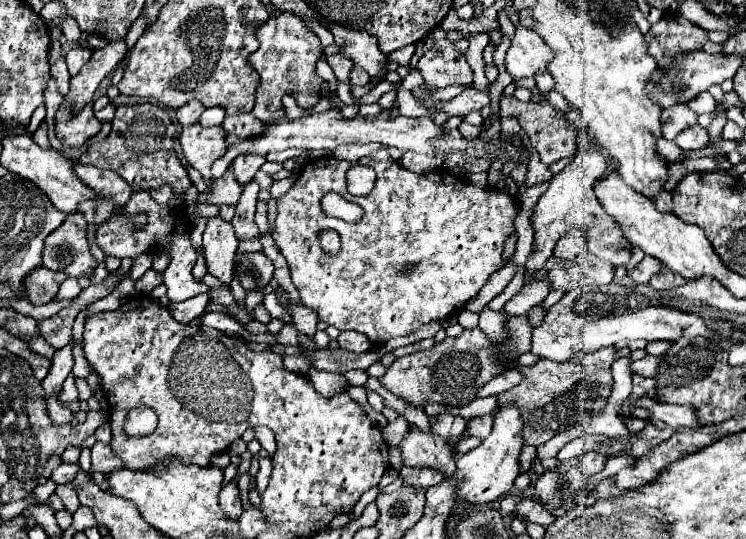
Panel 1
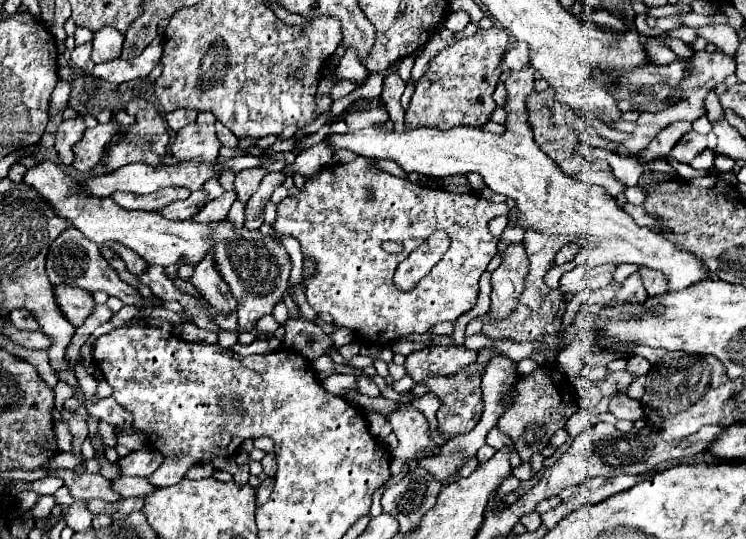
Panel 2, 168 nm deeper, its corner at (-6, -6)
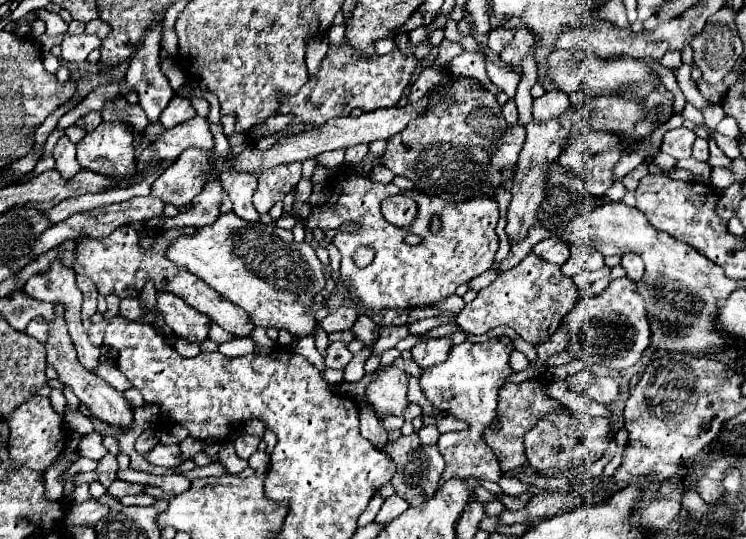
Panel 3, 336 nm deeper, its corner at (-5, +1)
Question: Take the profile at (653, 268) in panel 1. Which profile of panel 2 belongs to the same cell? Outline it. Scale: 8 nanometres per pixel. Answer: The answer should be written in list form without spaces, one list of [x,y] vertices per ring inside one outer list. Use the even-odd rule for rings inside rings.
[[[632,273],[632,275],[622,283],[622,289],[616,293],[614,299],[630,301],[630,303],[644,303],[644,301],[648,299],[648,293],[646,293],[646,289],[644,289],[644,283],[642,283],[640,273]]]

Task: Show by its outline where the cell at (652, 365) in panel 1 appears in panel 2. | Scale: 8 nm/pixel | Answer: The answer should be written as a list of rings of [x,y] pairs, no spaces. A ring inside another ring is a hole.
[[[624,369],[624,371],[614,371],[614,373],[608,373],[606,375],[606,379],[602,381],[602,383],[598,383],[598,387],[600,387],[600,391],[604,393],[604,397],[610,397],[614,391],[626,391],[628,389],[628,385],[632,383],[636,379],[636,375],[634,373],[630,373],[628,369]]]

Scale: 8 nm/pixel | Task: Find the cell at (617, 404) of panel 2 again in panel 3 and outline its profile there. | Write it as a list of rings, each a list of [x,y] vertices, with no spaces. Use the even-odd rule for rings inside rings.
[[[601,376],[593,384],[589,384],[589,388],[585,390],[585,396],[601,404],[611,404],[619,396],[619,384],[611,376]]]

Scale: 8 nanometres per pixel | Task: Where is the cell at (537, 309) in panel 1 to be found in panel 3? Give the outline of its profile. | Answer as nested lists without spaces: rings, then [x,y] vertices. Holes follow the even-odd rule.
[[[529,254],[519,266],[501,274],[493,284],[479,290],[477,298],[471,304],[465,304],[463,312],[457,314],[455,322],[471,332],[485,334],[497,326],[513,328],[525,342],[539,346],[549,340],[549,336],[559,328],[561,318],[575,308],[579,296],[579,288],[573,278],[563,276],[561,268],[555,264],[547,264],[545,260]]]

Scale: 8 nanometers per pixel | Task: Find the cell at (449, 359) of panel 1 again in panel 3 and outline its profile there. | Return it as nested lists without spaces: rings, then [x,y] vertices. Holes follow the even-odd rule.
[[[427,338],[425,342],[417,342],[411,348],[411,354],[413,354],[413,360],[417,366],[427,368],[427,366],[435,366],[435,364],[447,360],[451,346],[453,344],[449,338]]]

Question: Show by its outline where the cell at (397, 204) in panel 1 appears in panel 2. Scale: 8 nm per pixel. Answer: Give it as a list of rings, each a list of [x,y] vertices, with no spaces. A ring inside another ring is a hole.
[[[356,157],[354,161],[348,161],[348,163],[338,163],[338,165],[324,167],[320,173],[316,173],[312,179],[306,181],[304,189],[302,189],[298,195],[282,199],[282,201],[278,203],[278,217],[276,217],[274,229],[276,229],[280,235],[290,235],[290,237],[298,239],[304,257],[314,261],[312,273],[310,273],[308,277],[302,275],[302,283],[304,283],[304,287],[306,287],[306,297],[308,297],[310,307],[312,307],[318,315],[320,315],[320,313],[332,315],[336,325],[352,329],[358,337],[362,337],[362,339],[366,339],[366,341],[370,341],[370,343],[386,345],[386,343],[404,339],[404,337],[408,337],[408,335],[412,335],[412,333],[428,333],[436,323],[442,323],[442,321],[456,321],[460,315],[464,315],[466,311],[470,311],[470,309],[476,305],[478,291],[480,291],[478,279],[480,279],[480,275],[486,271],[490,259],[496,255],[496,247],[498,247],[498,239],[492,237],[490,231],[488,231],[488,221],[494,219],[494,217],[498,217],[498,215],[506,215],[508,211],[510,211],[510,207],[508,207],[506,203],[492,203],[492,201],[480,197],[478,193],[472,193],[472,191],[468,191],[468,193],[450,193],[450,191],[444,191],[444,189],[422,187],[422,185],[418,185],[418,183],[412,183],[412,181],[408,181],[408,179],[400,179],[400,177],[396,177],[396,175],[390,175],[390,173],[382,171],[382,169],[378,167],[378,159]],[[366,189],[374,191],[374,199],[366,199]],[[436,231],[446,231],[446,233],[448,233],[448,237],[450,237],[450,247],[448,247],[448,251],[444,253],[444,257],[440,259],[440,263],[436,263],[436,267],[432,267],[432,271],[430,271],[424,279],[418,281],[418,285],[416,285],[412,291],[408,291],[408,293],[398,291],[398,289],[394,287],[394,281],[392,281],[398,263],[404,261],[404,259],[406,259],[414,249],[418,249],[424,241],[428,241],[428,237],[430,237],[432,233],[436,233]],[[386,241],[402,243],[404,251],[402,251],[402,253],[388,253],[388,251],[384,251],[384,249],[382,249],[382,243],[386,243]]]

